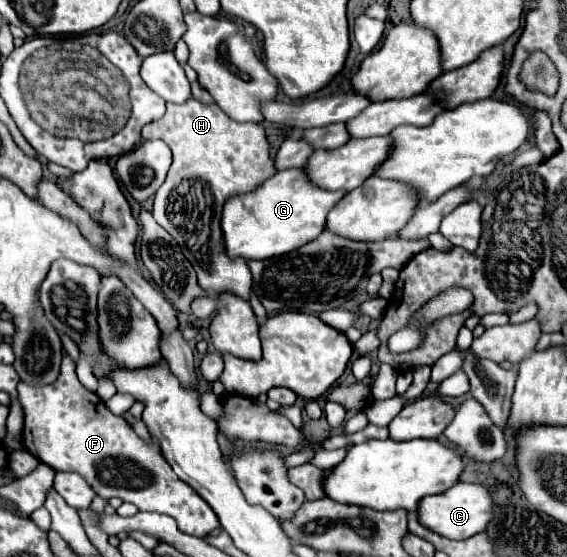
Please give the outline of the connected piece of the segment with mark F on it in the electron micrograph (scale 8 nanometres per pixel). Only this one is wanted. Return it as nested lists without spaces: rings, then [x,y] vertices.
[[[64,355],[60,375],[50,385],[30,385],[30,383],[18,383],[20,403],[24,407],[24,429],[22,429],[22,443],[26,451],[30,451],[38,461],[50,465],[56,471],[78,471],[94,491],[104,497],[120,497],[122,501],[134,503],[140,511],[158,511],[166,513],[176,519],[178,529],[182,533],[190,535],[206,535],[214,531],[220,523],[212,507],[182,479],[178,479],[172,471],[172,467],[166,463],[166,459],[160,453],[158,441],[152,437],[150,443],[140,439],[134,429],[122,419],[110,413],[110,409],[98,399],[96,393],[90,393],[84,389],[76,377],[76,363],[70,359],[70,355]]]

